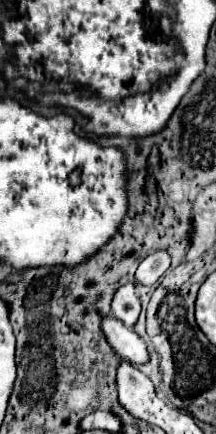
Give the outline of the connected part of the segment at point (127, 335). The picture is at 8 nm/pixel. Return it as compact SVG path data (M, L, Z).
M103 317L101 329L103 329L103 335L107 337L109 345L121 357L129 359L131 363L145 363L149 359L149 353L145 349L145 343L141 341L141 337L133 329L125 327L119 319Z

